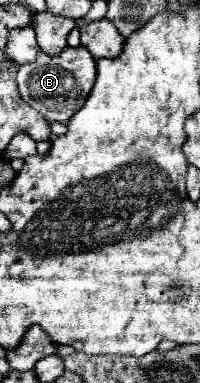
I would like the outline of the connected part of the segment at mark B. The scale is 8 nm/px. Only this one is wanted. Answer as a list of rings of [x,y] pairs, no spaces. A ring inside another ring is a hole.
[[[83,45],[65,47],[59,55],[47,55],[39,49],[33,63],[17,69],[17,85],[23,101],[39,111],[49,123],[67,123],[85,105],[95,85],[95,59]]]

